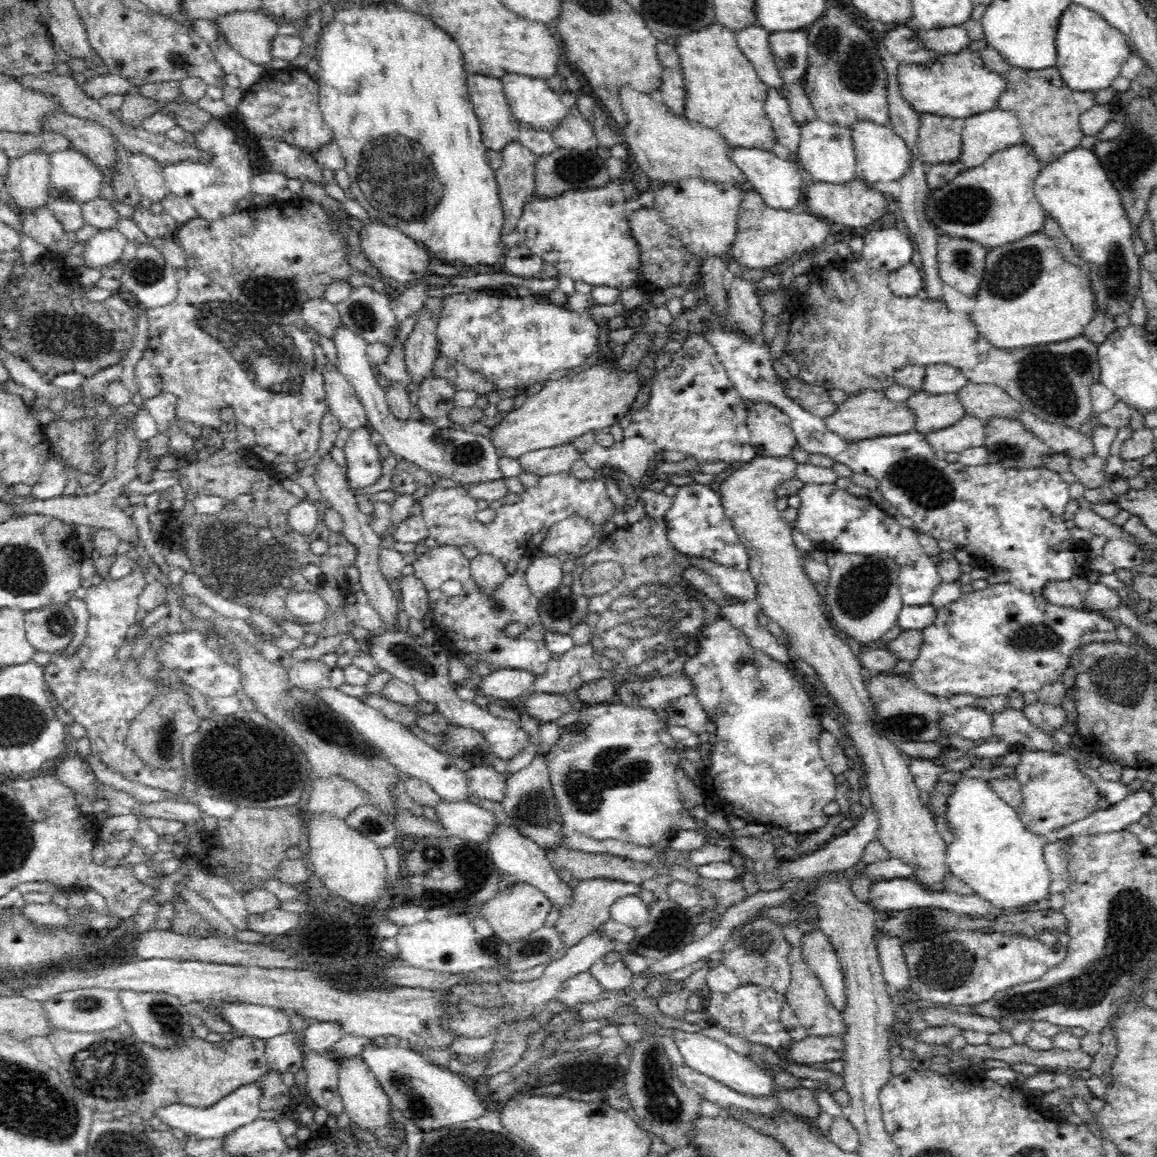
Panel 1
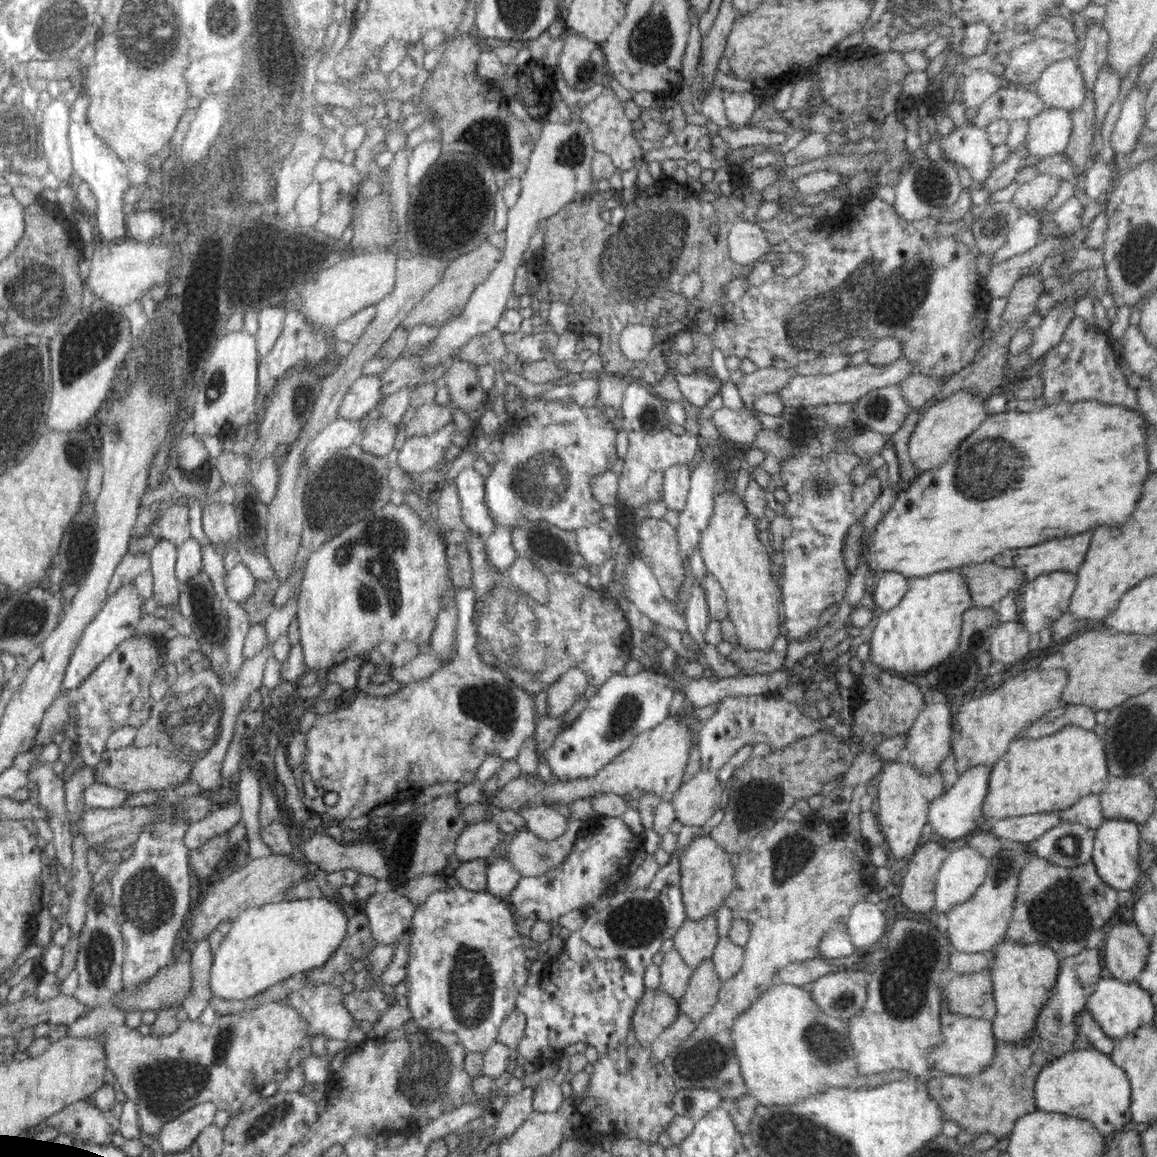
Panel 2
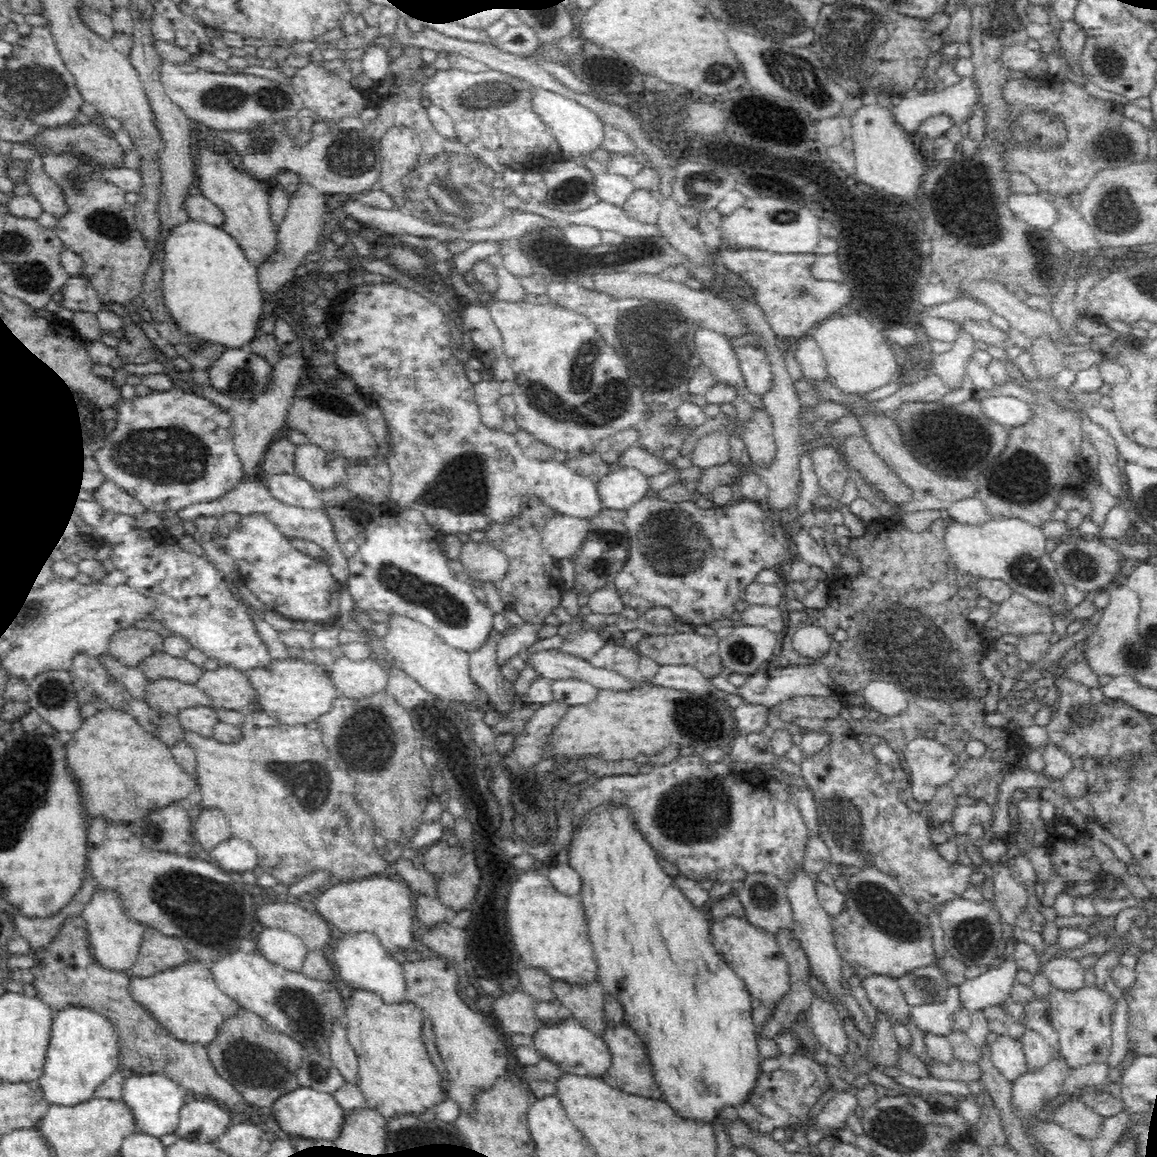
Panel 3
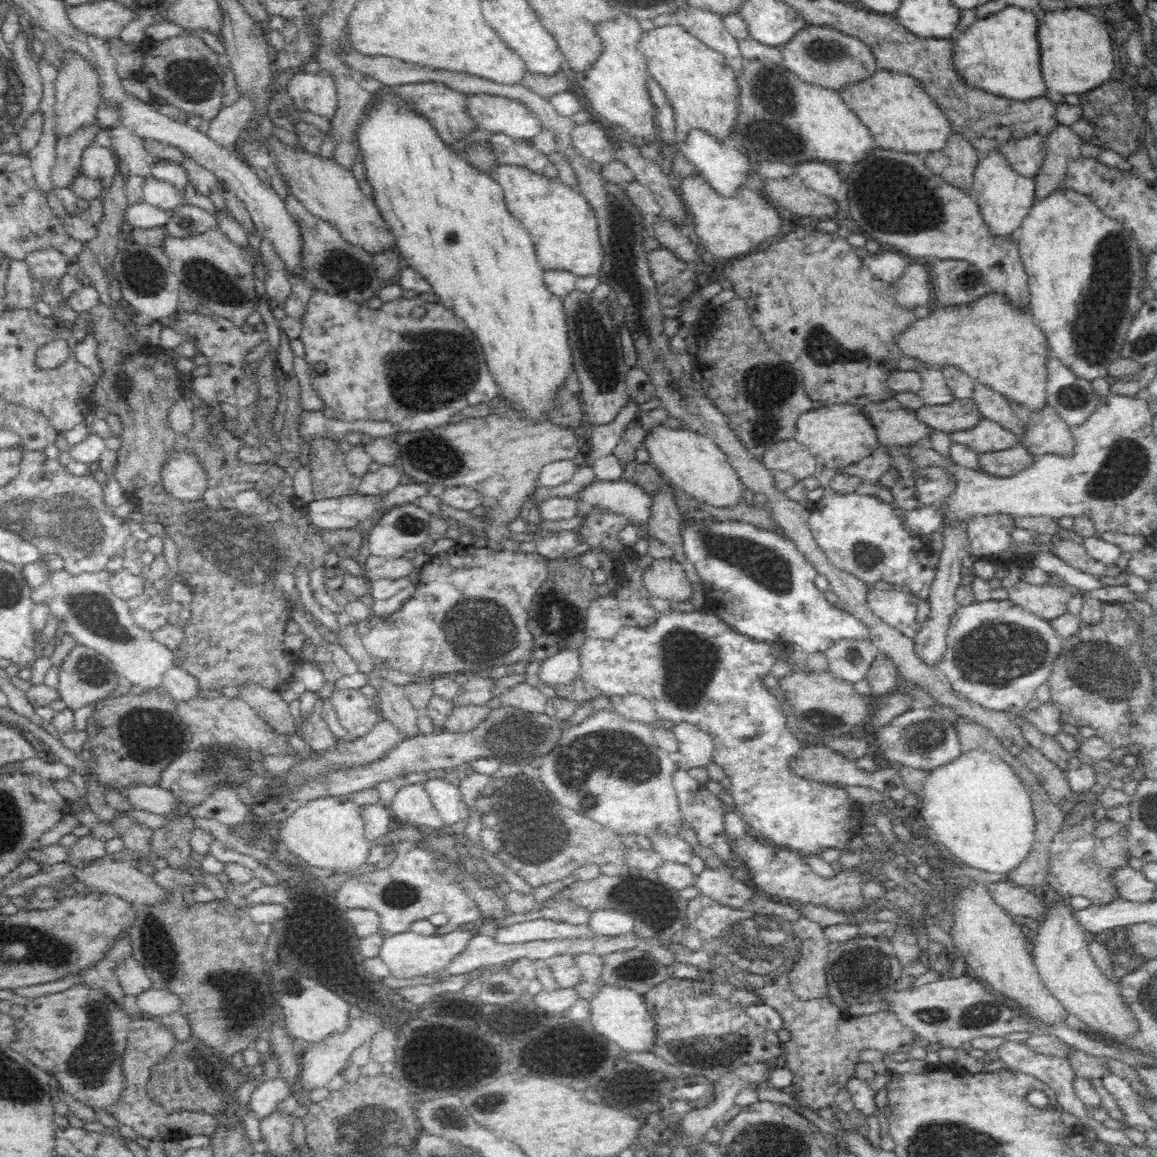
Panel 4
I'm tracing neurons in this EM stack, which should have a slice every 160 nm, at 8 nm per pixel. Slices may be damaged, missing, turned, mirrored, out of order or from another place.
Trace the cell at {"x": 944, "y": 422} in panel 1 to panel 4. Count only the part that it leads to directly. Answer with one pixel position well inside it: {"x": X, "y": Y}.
{"x": 896, "y": 426}

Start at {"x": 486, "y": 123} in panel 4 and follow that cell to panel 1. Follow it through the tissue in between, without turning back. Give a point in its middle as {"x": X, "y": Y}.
{"x": 535, "y": 104}

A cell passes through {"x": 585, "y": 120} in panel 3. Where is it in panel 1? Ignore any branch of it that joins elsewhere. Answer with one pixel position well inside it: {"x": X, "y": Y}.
{"x": 712, "y": 1058}

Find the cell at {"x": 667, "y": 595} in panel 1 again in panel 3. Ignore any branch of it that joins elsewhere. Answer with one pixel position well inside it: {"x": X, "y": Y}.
{"x": 532, "y": 586}

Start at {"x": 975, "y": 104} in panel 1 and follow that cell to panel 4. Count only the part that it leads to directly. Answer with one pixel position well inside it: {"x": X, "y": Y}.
{"x": 902, "y": 118}

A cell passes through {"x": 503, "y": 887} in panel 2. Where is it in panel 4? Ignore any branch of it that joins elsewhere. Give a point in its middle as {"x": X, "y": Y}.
{"x": 762, "y": 586}

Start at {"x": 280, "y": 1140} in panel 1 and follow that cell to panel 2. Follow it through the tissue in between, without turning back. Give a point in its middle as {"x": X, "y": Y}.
{"x": 55, "y": 131}

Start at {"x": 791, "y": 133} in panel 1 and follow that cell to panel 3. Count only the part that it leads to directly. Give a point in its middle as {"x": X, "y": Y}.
{"x": 343, "y": 1058}

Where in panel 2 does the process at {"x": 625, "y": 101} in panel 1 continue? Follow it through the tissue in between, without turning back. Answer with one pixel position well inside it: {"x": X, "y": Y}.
{"x": 982, "y": 730}

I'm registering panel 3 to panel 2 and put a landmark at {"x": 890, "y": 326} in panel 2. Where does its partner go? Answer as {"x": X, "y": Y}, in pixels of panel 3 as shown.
{"x": 842, "y": 894}

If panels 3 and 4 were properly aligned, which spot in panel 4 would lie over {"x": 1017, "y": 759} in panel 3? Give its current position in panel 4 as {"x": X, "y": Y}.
{"x": 120, "y": 456}

